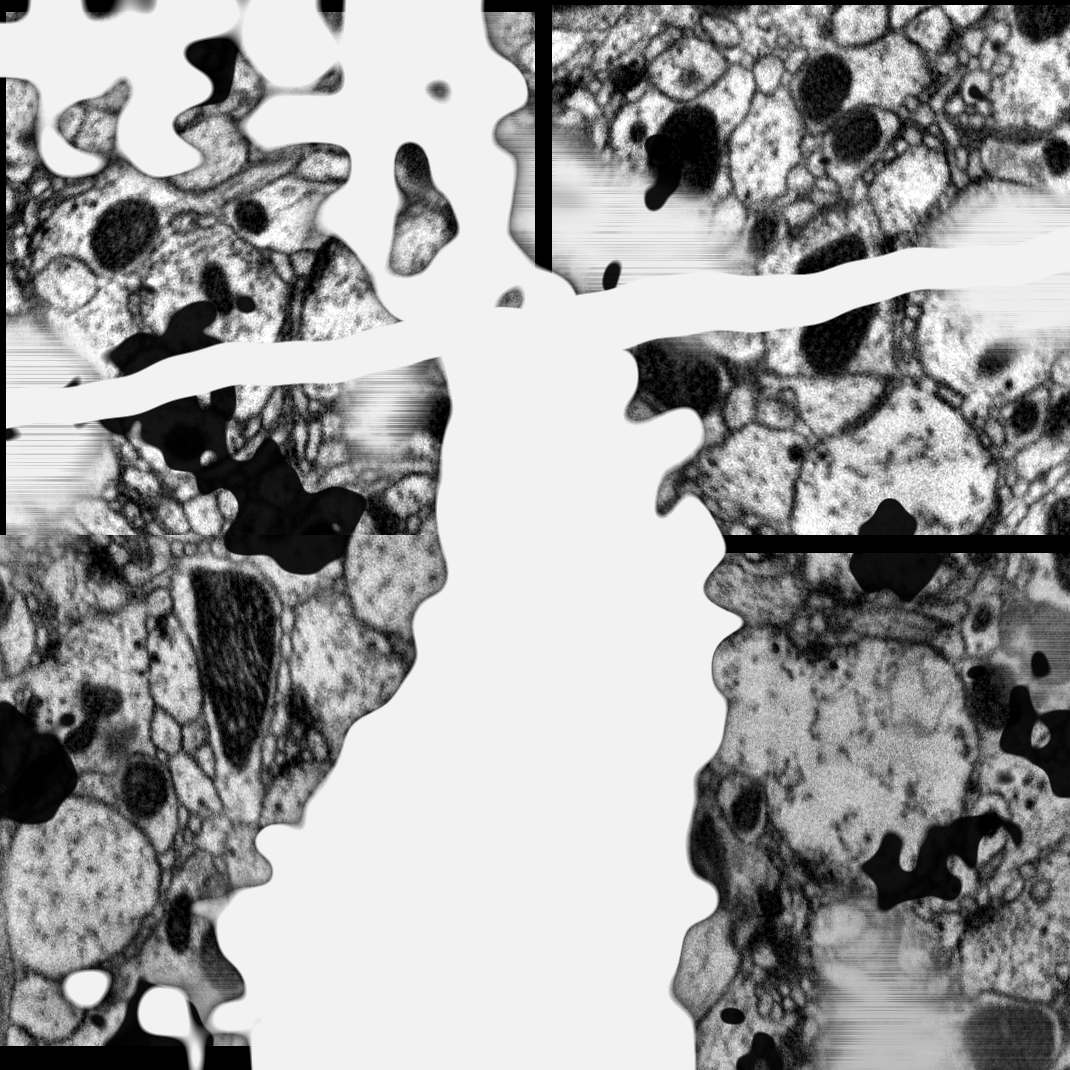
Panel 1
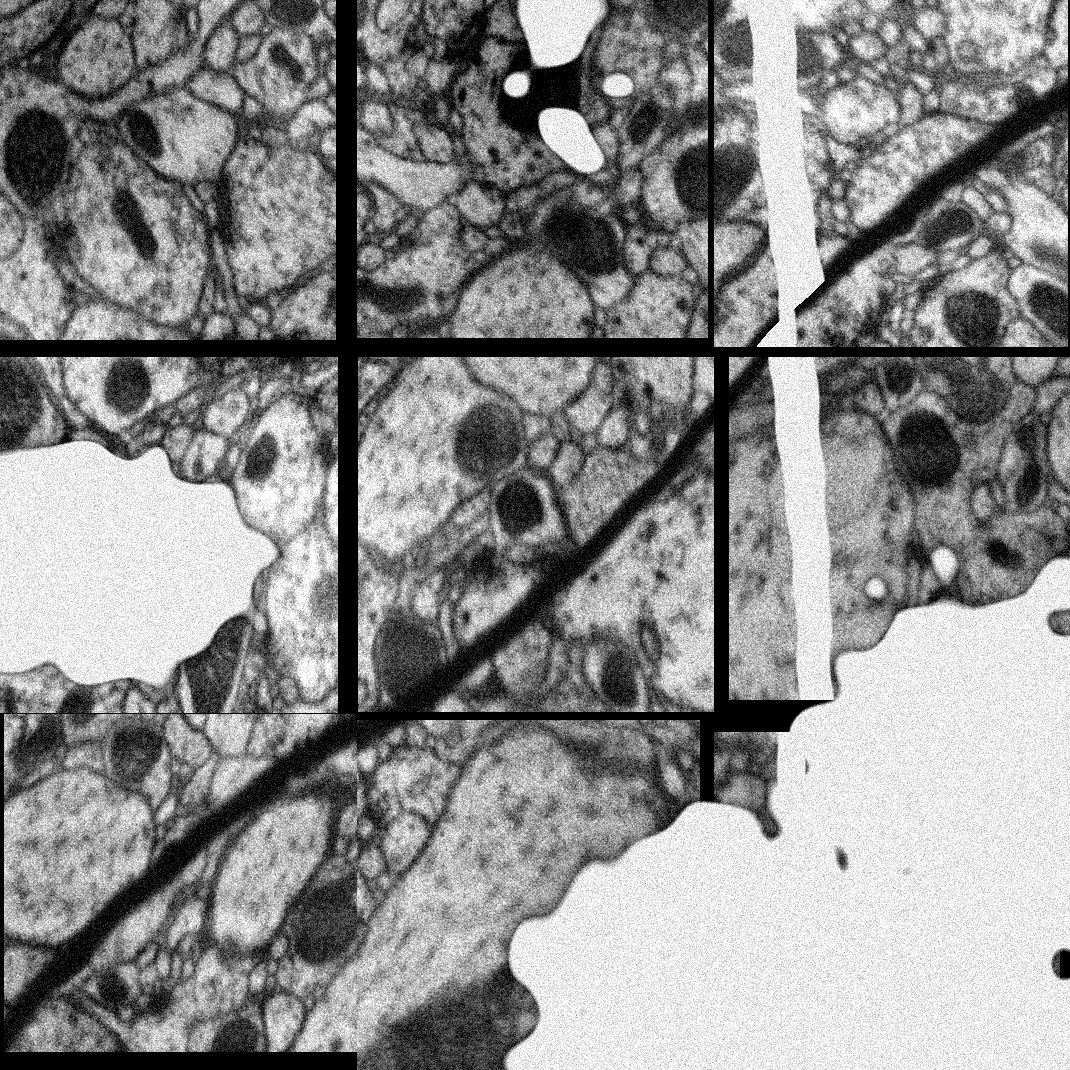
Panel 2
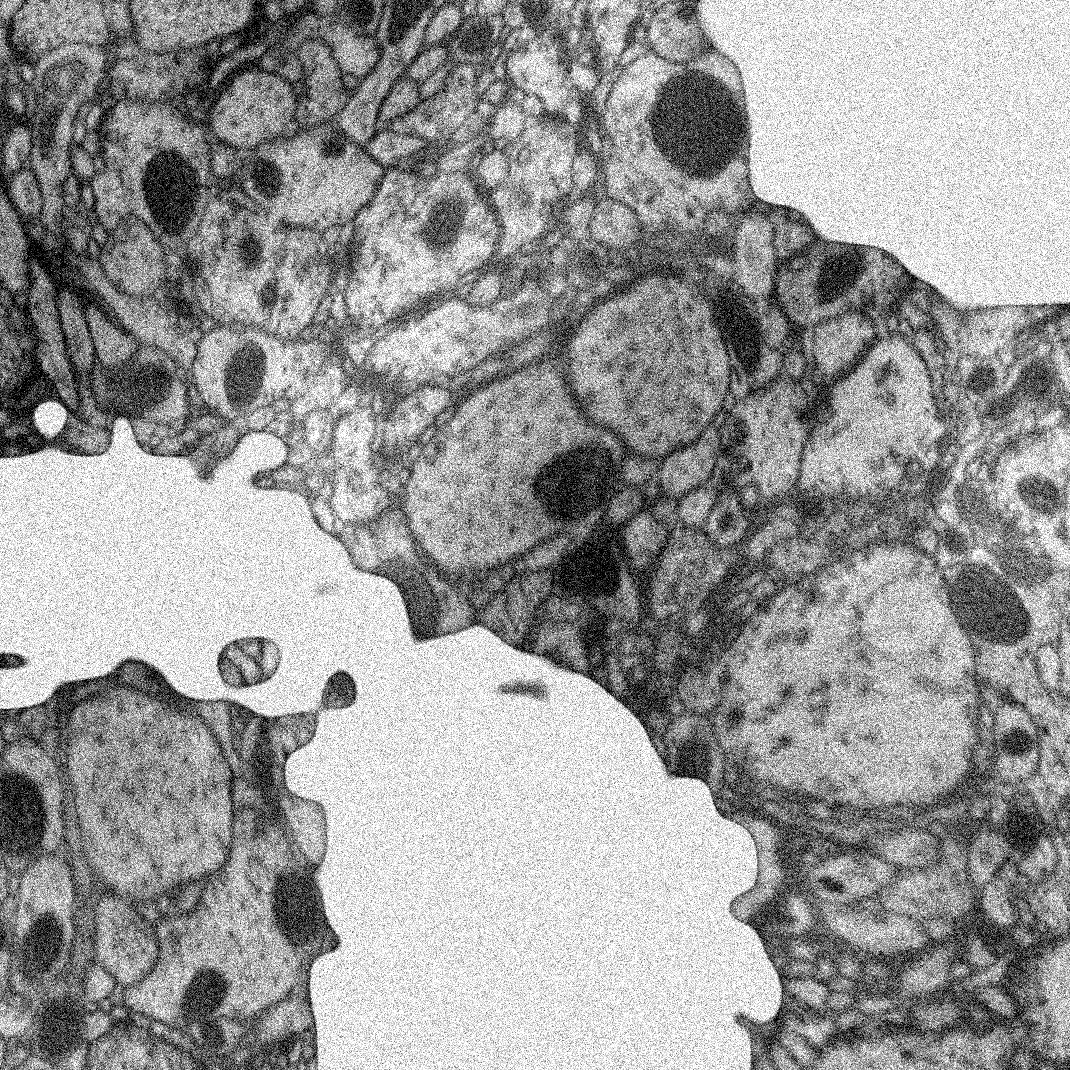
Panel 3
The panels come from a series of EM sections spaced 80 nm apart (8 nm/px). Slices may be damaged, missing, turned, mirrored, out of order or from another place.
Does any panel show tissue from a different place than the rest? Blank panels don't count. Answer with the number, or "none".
none

